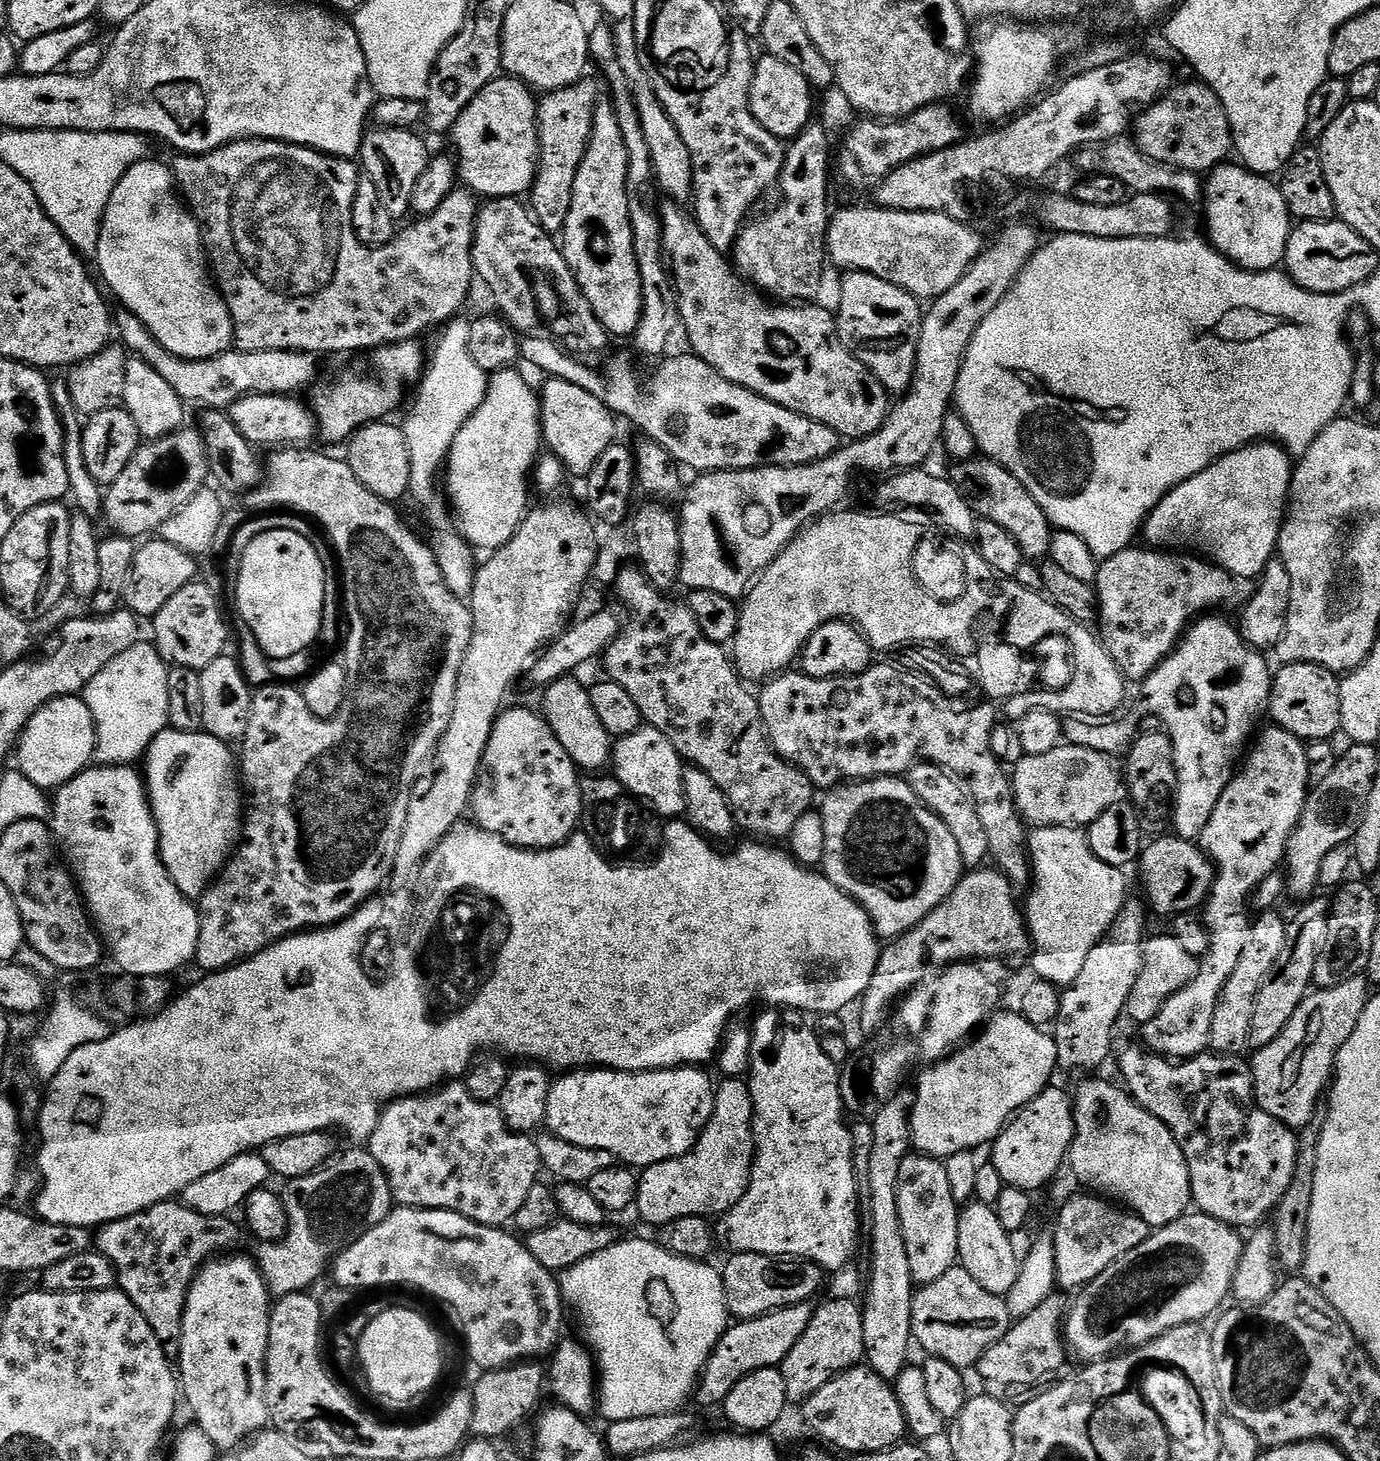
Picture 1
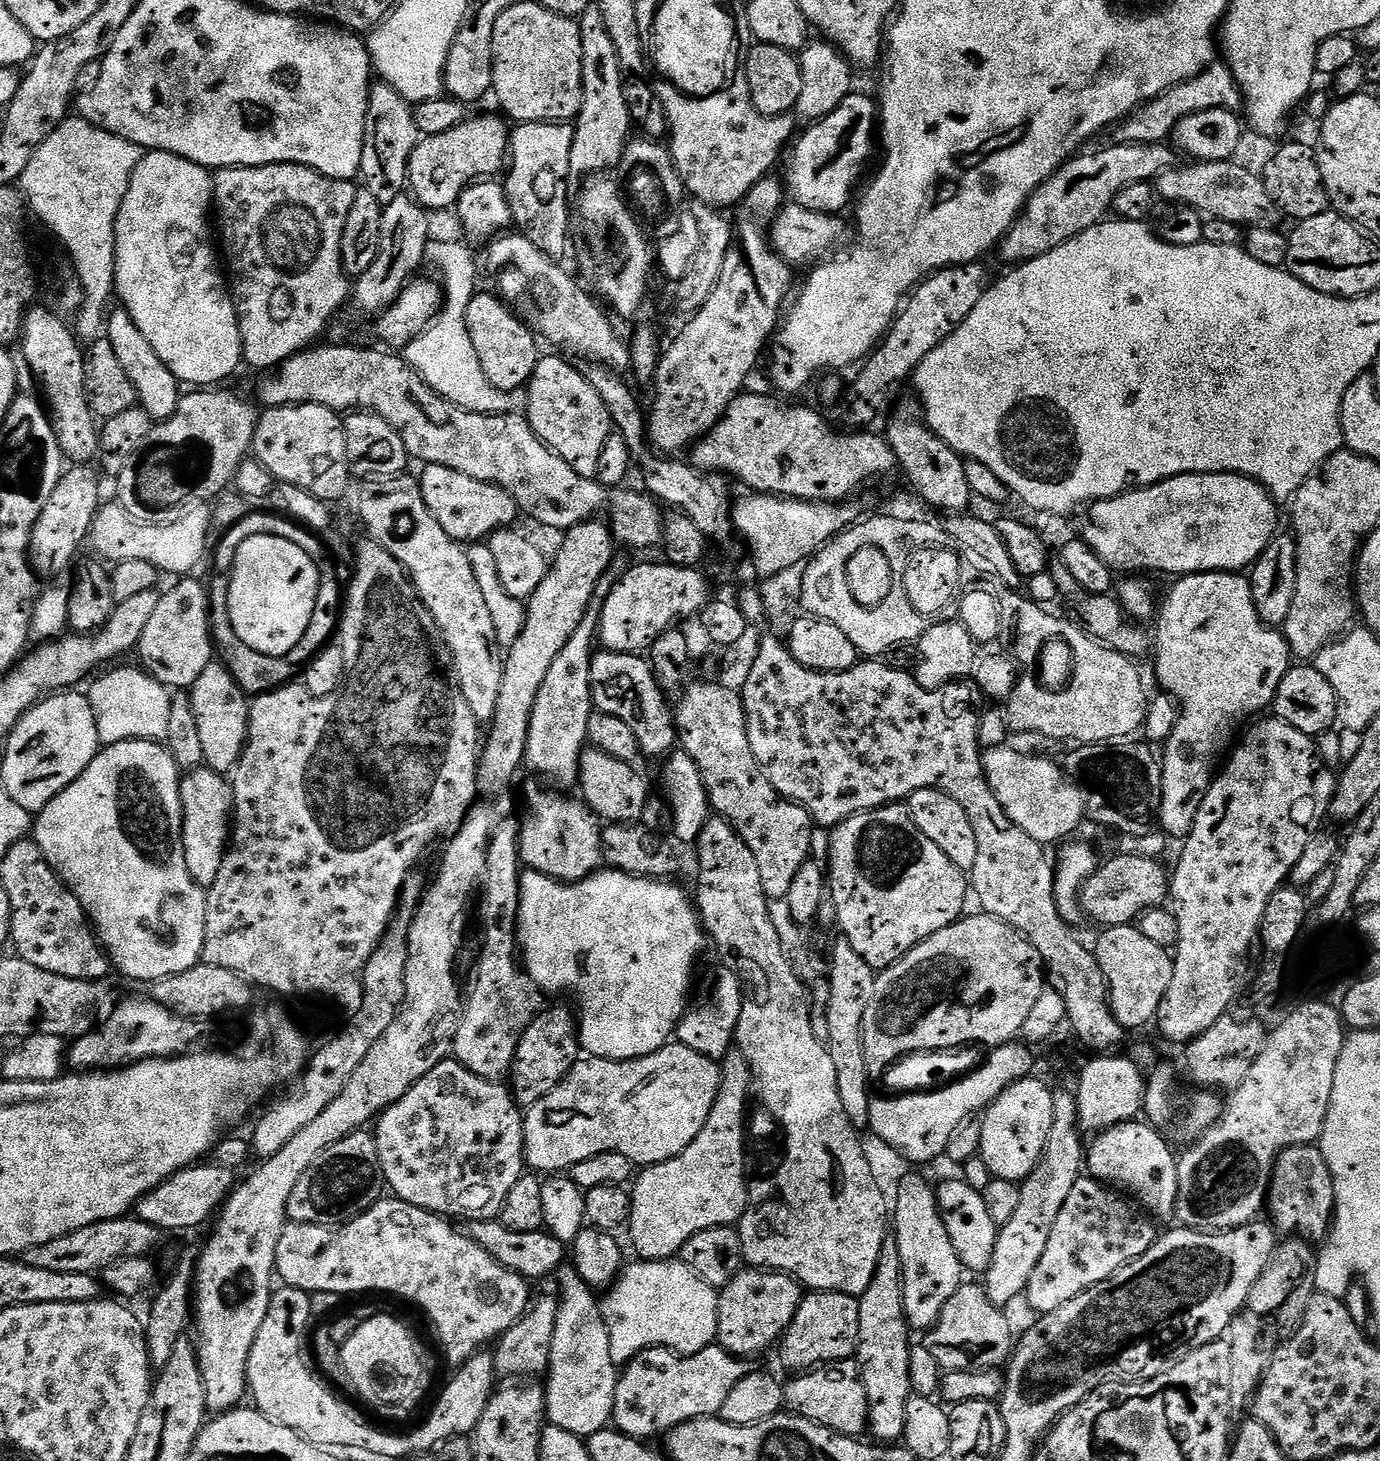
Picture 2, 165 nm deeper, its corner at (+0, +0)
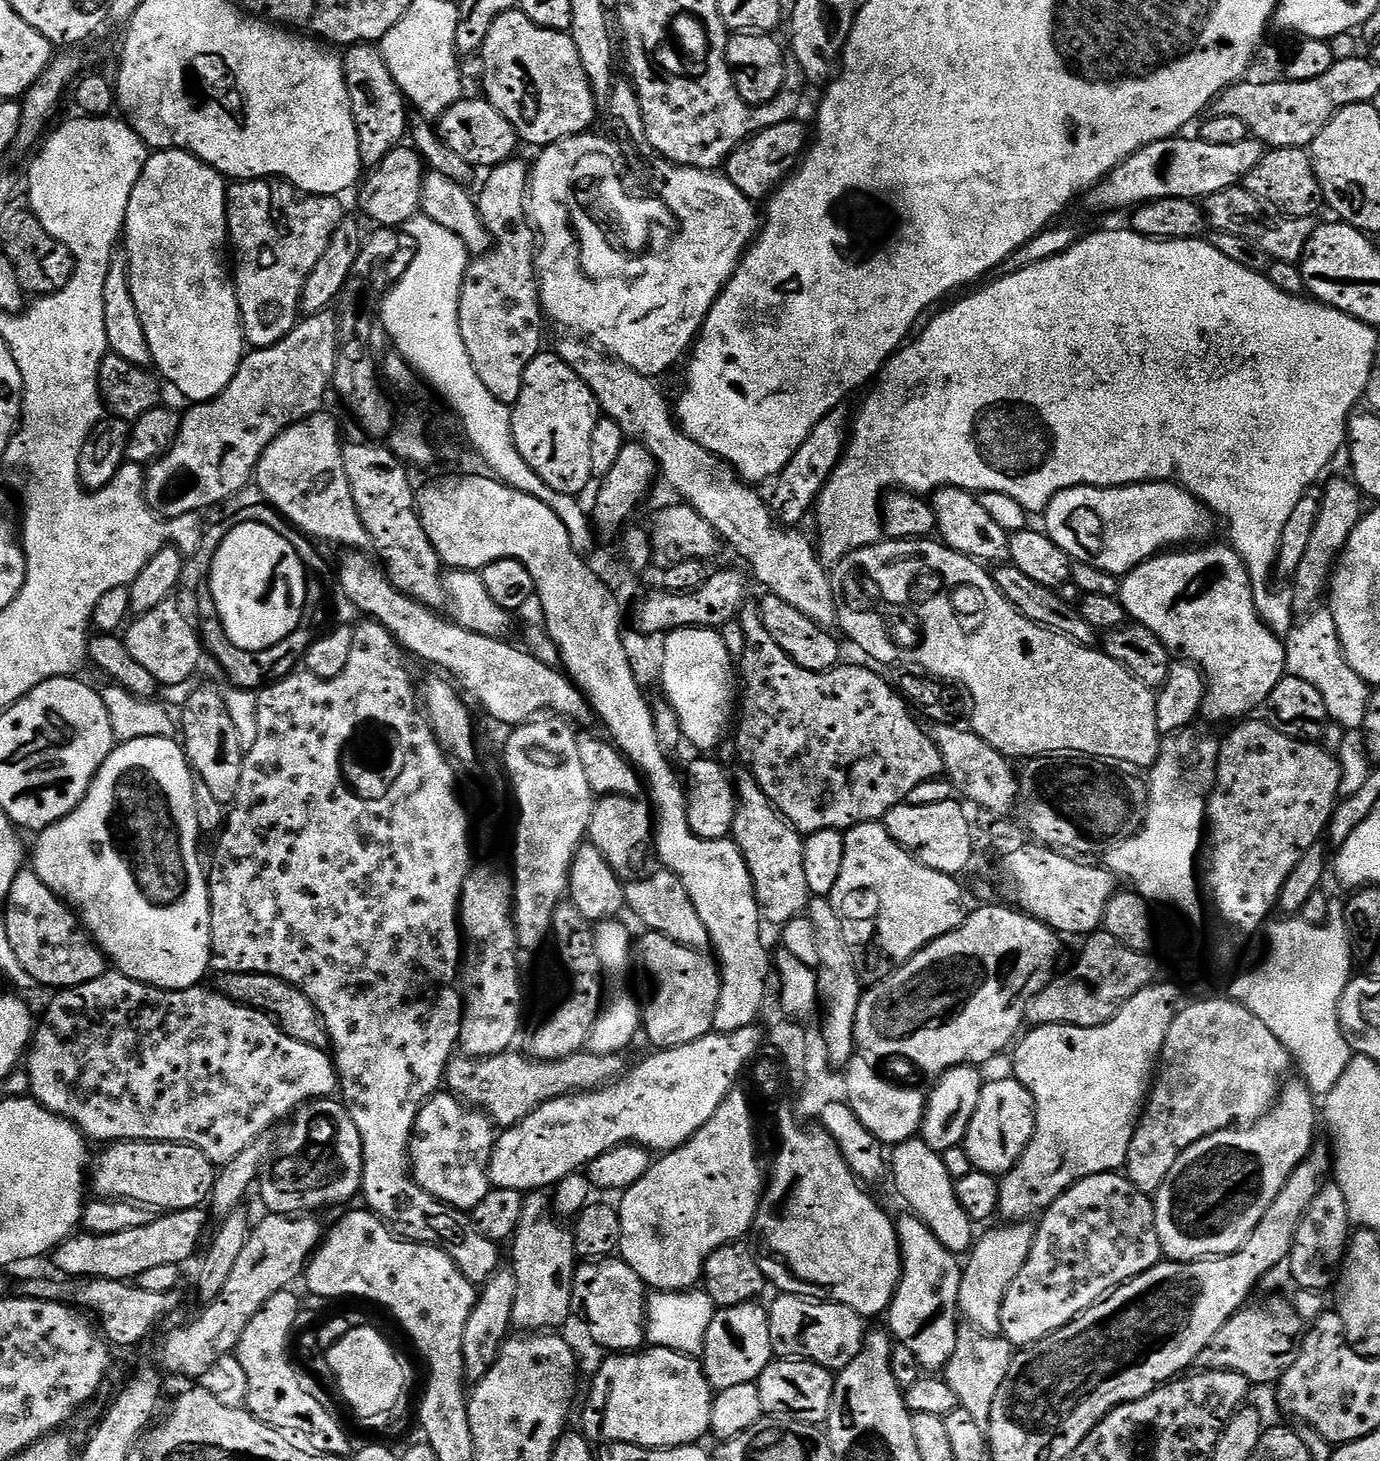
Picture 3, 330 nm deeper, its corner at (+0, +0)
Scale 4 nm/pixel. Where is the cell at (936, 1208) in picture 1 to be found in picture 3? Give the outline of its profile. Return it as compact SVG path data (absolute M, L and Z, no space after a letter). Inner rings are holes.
M904 1214L901 1220L895 1221L896 1239L900 1242L900 1285L892 1299L892 1305L886 1313L887 1331L894 1337L895 1343L906 1346L918 1358L921 1369L928 1374L936 1374L945 1368L954 1354L956 1333L958 1331L958 1290L962 1282L962 1264L957 1253L946 1250L938 1238L924 1225L917 1216Z

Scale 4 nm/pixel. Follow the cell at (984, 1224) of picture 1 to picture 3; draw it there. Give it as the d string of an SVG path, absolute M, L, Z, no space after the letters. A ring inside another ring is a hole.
M913 1138L895 1145L890 1152L890 1180L896 1183L896 1192L908 1203L907 1211L917 1216L946 1246L946 1250L964 1254L974 1243L972 1228L974 1221L962 1210L962 1202L958 1202L956 1181L950 1178L950 1170L946 1170L946 1162L941 1153L930 1150L926 1142Z

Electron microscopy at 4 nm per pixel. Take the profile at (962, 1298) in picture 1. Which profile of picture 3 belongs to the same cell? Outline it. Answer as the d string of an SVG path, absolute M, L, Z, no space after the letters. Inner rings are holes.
M964 1326L956 1333L956 1345L950 1362L942 1370L942 1379L954 1390L956 1403L972 1415L978 1426L987 1429L990 1422L990 1406L998 1394L1014 1355L1012 1343L1003 1336L988 1336L977 1328Z

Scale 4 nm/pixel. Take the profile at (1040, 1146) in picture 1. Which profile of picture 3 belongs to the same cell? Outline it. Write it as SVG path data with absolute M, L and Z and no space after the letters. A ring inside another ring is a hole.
M1015 1078L989 1079L978 1098L978 1110L974 1110L974 1118L970 1118L970 1128L966 1130L962 1147L966 1154L970 1154L975 1171L988 1172L1000 1178L1022 1158L1035 1125L1036 1107L1030 1090L1026 1090L1026 1086L1019 1084Z

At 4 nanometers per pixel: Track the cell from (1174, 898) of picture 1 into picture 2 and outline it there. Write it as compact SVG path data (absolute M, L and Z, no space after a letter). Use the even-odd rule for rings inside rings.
M1116 854L1113 860L1108 860L1097 867L1096 873L1084 884L1080 892L1080 907L1083 915L1104 928L1113 928L1119 924L1133 923L1144 913L1145 908L1161 907L1170 896L1170 872L1160 865L1159 859L1139 854Z

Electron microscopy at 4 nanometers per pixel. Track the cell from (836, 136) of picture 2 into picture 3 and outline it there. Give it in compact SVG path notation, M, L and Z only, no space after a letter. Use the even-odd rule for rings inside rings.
M799 119L787 120L778 126L762 130L757 136L743 140L724 161L723 175L727 176L730 182L734 182L734 186L738 186L744 196L750 197L754 202L763 201L795 172L802 159L806 148L806 132L804 136L804 128L800 123Z

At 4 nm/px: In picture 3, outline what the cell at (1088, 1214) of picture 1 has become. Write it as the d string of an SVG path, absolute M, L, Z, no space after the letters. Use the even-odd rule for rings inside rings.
M1119 1171L1094 1174L1090 1178L1079 1180L1073 1188L1065 1190L1044 1211L1039 1217L1035 1229L1036 1237L1030 1246L1030 1258L1026 1258L1026 1266L1022 1266L1022 1270L1018 1270L1018 1278L1014 1278L1014 1282L1010 1282L1010 1290L1006 1290L1006 1298L1002 1302L1000 1335L1010 1341L1013 1349L1016 1350L1029 1348L1030 1345L1037 1344L1042 1338L1054 1334L1054 1330L1062 1330L1062 1326L1074 1322L1074 1318L1078 1318L1078 1314L1082 1314L1087 1308L1094 1306L1099 1300L1103 1300L1109 1292L1113 1292L1115 1288L1122 1287L1127 1280L1138 1278L1138 1274L1150 1270L1154 1265L1161 1263L1162 1260L1162 1249L1158 1238L1158 1226L1156 1225L1156 1205L1153 1197L1149 1193L1138 1190L1138 1186L1134 1186L1127 1175L1121 1174Z

